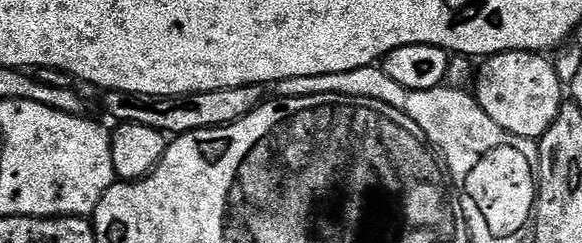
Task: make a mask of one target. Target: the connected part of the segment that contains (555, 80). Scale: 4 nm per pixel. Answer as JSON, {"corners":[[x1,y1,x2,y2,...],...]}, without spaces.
{"corners":[[509,49,507,53,495,53,477,66,472,82,472,92,484,115,488,115,492,123,500,123,504,131,521,137,527,143,542,138,544,131,552,127,564,103,564,81,558,78,550,59,541,53,525,53,515,49]]}

